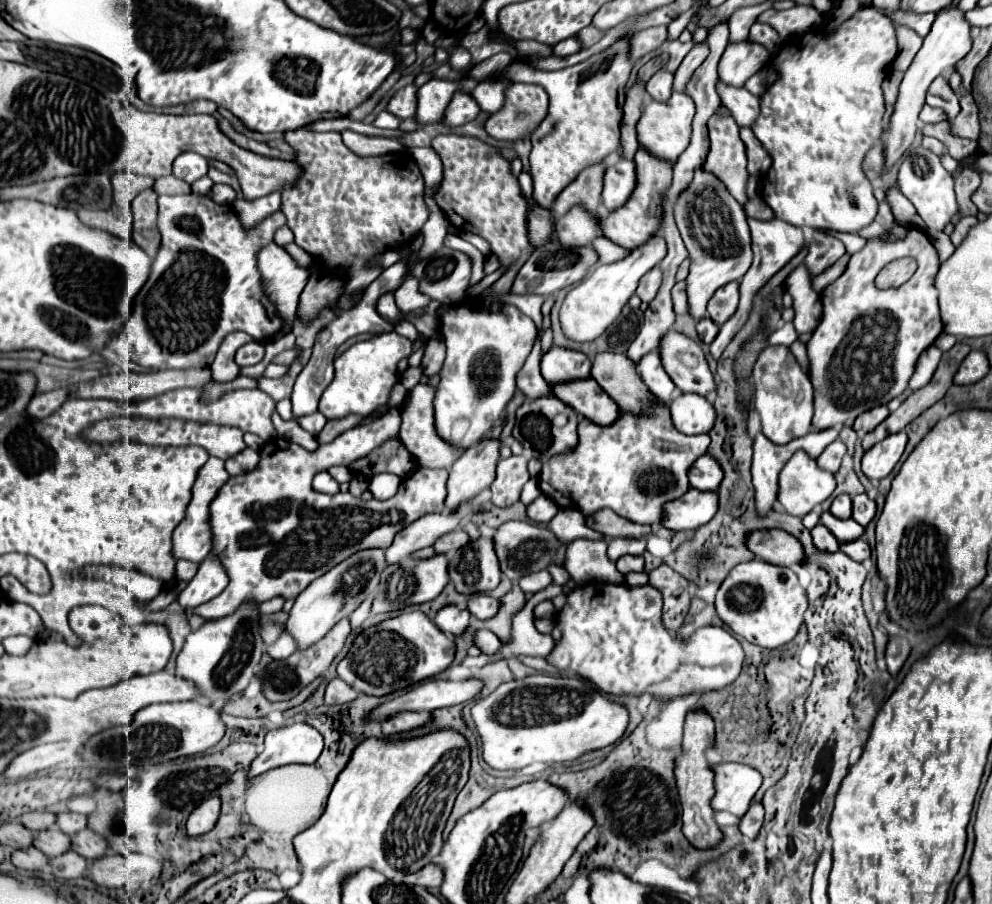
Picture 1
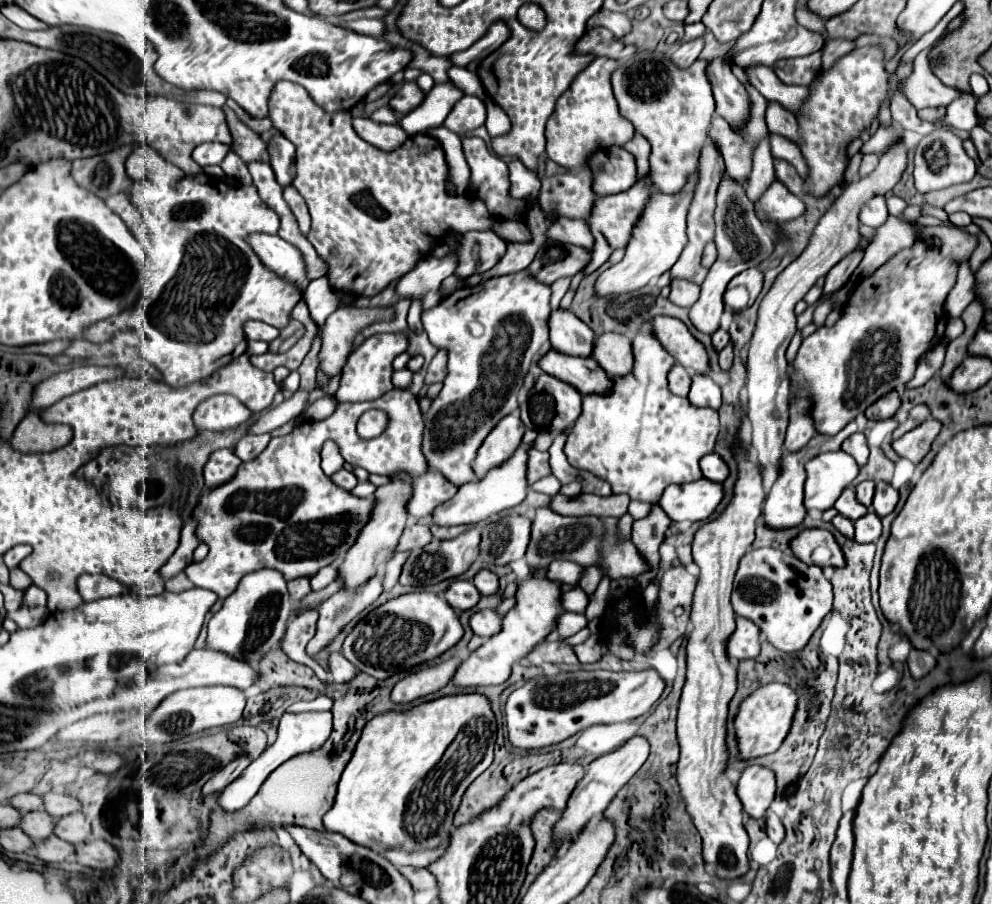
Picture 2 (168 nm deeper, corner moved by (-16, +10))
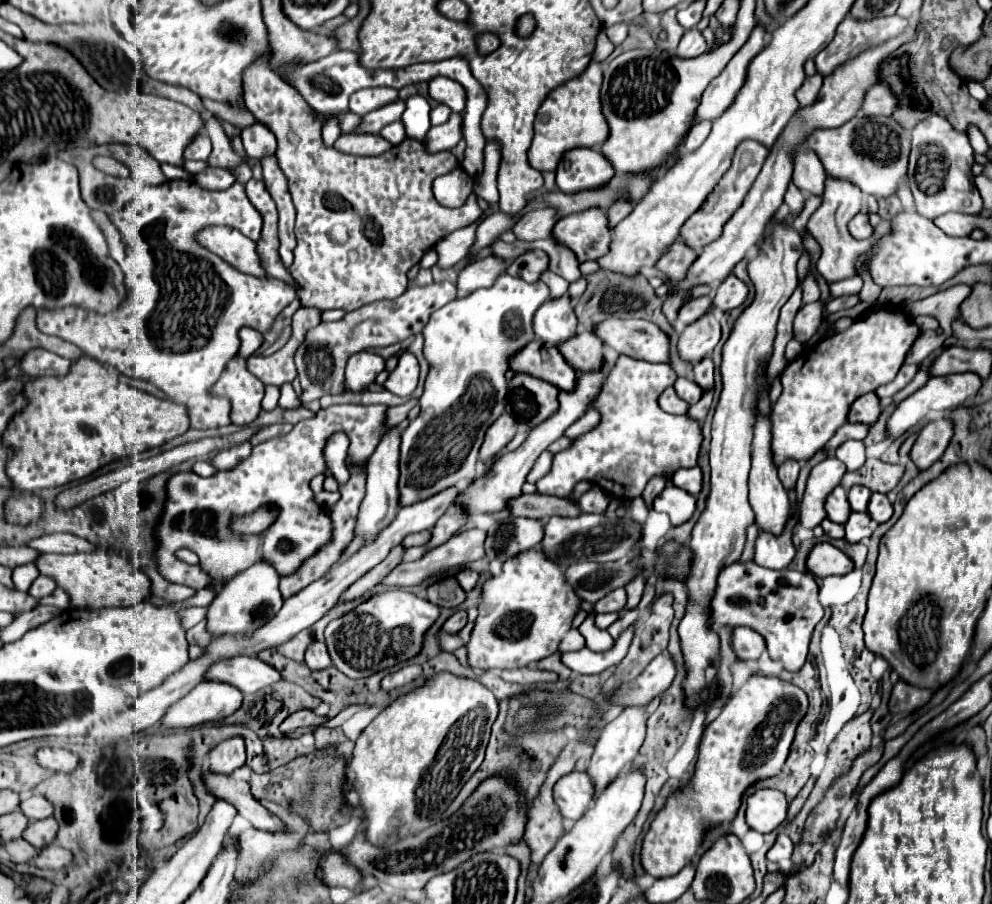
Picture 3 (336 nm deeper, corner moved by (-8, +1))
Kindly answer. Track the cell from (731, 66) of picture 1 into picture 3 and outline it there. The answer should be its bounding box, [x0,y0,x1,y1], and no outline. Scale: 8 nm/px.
[808,116,910,198]

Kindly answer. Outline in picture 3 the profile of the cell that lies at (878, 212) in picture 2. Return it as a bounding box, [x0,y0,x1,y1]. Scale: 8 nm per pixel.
[848,212,874,240]

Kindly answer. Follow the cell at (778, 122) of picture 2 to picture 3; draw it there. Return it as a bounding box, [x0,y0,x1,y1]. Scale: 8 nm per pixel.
[792,146,828,196]

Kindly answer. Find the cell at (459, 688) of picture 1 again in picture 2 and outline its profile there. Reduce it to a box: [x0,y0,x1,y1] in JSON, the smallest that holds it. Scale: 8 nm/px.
[450,571,560,687]

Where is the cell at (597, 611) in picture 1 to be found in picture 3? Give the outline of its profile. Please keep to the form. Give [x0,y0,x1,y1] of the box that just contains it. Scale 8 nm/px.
[732,628,766,660]

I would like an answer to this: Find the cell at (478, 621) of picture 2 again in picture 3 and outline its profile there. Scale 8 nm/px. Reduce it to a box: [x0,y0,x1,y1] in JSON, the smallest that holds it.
[442,610,466,634]

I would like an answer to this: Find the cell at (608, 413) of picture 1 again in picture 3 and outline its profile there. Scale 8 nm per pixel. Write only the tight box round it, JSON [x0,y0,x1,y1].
[508,340,576,390]

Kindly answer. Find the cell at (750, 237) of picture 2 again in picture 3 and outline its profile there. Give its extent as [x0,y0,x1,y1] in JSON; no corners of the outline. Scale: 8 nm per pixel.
[678,314,720,364]

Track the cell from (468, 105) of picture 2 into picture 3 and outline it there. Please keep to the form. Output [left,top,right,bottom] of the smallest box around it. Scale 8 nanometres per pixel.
[424,114,462,154]

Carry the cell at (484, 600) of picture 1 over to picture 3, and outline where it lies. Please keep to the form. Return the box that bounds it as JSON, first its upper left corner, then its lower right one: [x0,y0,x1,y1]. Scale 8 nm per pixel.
[456,568,478,592]

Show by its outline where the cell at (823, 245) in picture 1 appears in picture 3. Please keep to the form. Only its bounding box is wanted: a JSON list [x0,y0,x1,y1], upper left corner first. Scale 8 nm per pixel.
[794,302,822,344]

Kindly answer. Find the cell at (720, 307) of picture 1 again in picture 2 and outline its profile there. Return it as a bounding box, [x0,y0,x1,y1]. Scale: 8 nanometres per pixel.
[730,269,762,305]

